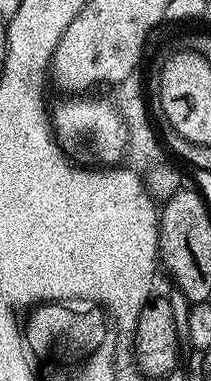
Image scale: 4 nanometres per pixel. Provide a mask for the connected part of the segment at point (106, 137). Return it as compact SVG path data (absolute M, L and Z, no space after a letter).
M67 96L49 117L56 142L68 158L79 164L94 164L99 168L115 168L120 165L123 153L128 153L128 122L122 119L119 108L110 97Z

